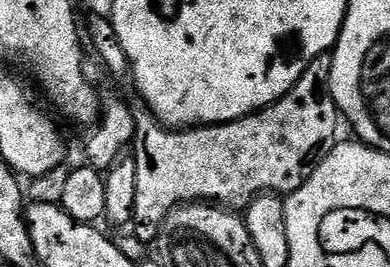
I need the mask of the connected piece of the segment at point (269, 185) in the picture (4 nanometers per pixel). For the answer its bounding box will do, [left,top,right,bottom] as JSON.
[132,52,340,245]

